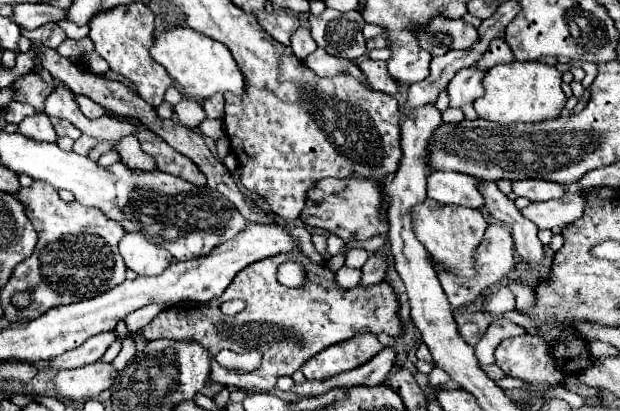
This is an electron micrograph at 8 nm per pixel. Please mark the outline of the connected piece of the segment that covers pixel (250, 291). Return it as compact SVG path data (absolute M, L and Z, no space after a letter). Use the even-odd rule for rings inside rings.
M300 250L292 254L278 254L272 258L264 258L246 266L226 288L226 300L240 298L246 302L246 308L236 316L226 316L220 312L220 302L212 300L206 304L182 302L180 306L172 306L156 316L148 326L144 326L142 338L146 342L168 338L168 340L192 340L202 344L212 354L212 372L210 380L222 386L236 386L242 390L262 390L268 392L276 386L278 376L292 376L308 358L318 354L320 350L348 340L360 332L372 334L390 334L398 336L402 332L400 320L396 318L398 300L394 290L386 284L374 286L354 286L350 290L342 290L336 286L334 272L326 266L312 264ZM282 262L298 262L306 272L306 286L288 288L276 280L278 266ZM222 350L246 352L258 350L264 354L262 366L250 374L234 372L222 368L214 356Z

